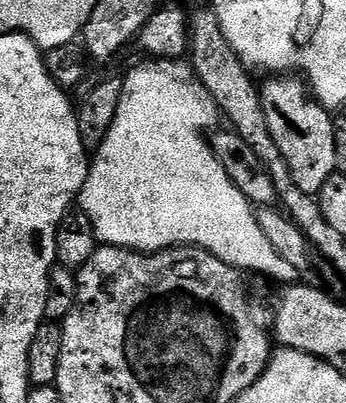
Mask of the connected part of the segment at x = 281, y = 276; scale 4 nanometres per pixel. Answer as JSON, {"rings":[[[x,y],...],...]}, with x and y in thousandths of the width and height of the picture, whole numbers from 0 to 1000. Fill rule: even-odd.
{"rings":[[[422,151],[428,154],[387,166],[373,184],[364,184],[353,248],[341,258],[341,288],[329,288],[329,308],[318,318],[306,347],[289,360],[286,372],[275,375],[260,402],[254,444],[225,484],[228,509],[243,529],[260,536],[260,546],[272,556],[280,593],[318,610],[355,610],[364,620],[408,625],[494,620],[500,610],[578,610],[590,620],[604,620],[610,630],[630,635],[630,645],[665,655],[682,670],[708,672],[720,682],[766,680],[769,687],[789,690],[798,700],[821,700],[818,705],[853,702],[861,690],[861,672],[850,665],[850,655],[815,645],[815,635],[803,635],[803,625],[792,625],[780,596],[769,596],[769,576],[757,576],[757,566],[746,556],[740,521],[728,504],[711,496],[711,486],[699,486],[699,476],[688,476],[688,467],[676,467],[665,437],[653,437],[653,417],[642,417],[630,387],[618,387],[610,350],[595,340],[595,333],[590,342],[590,323],[604,320],[601,325],[610,325],[627,310],[627,305],[621,308],[624,293],[630,295],[624,251],[613,246],[607,228],[595,228],[590,211],[566,201],[552,161],[535,159],[529,151]]]}

